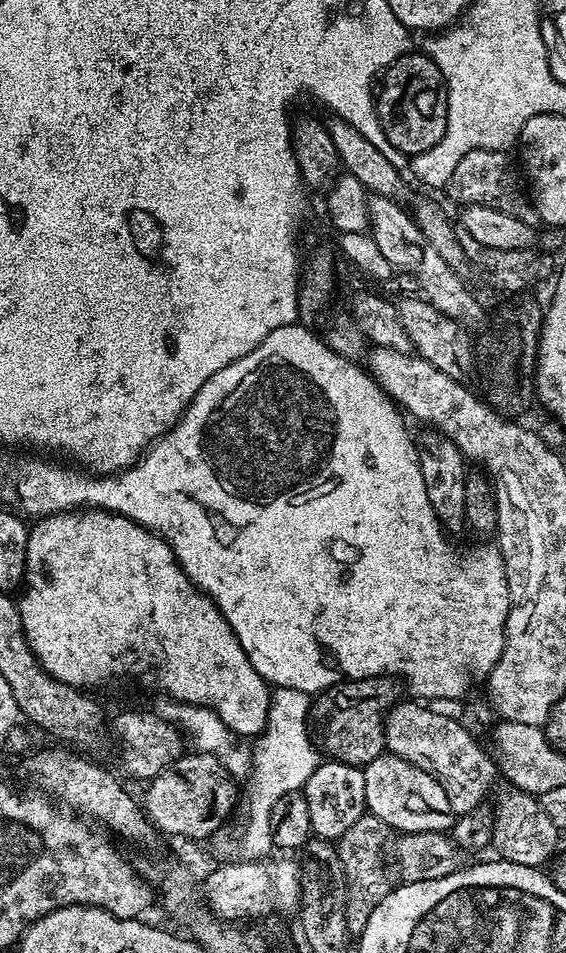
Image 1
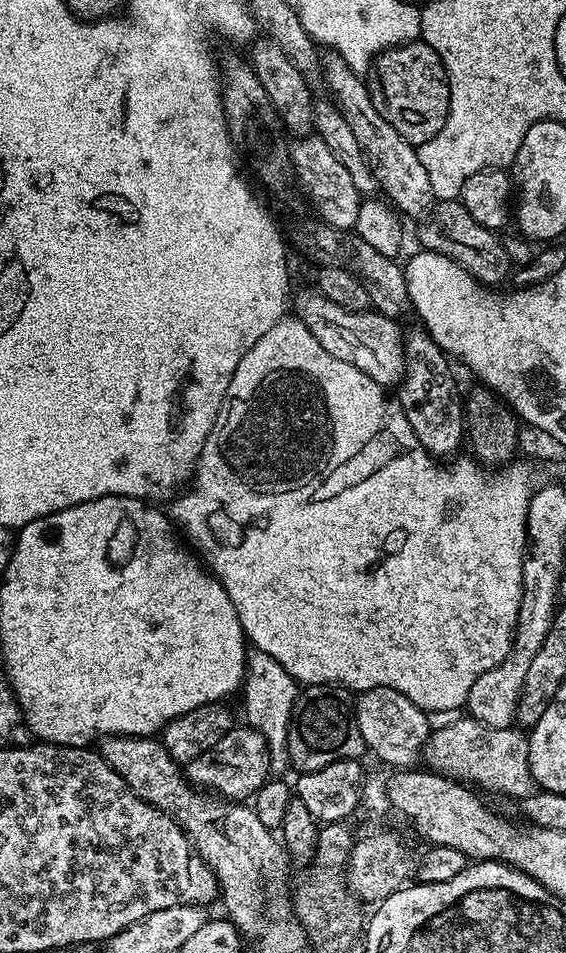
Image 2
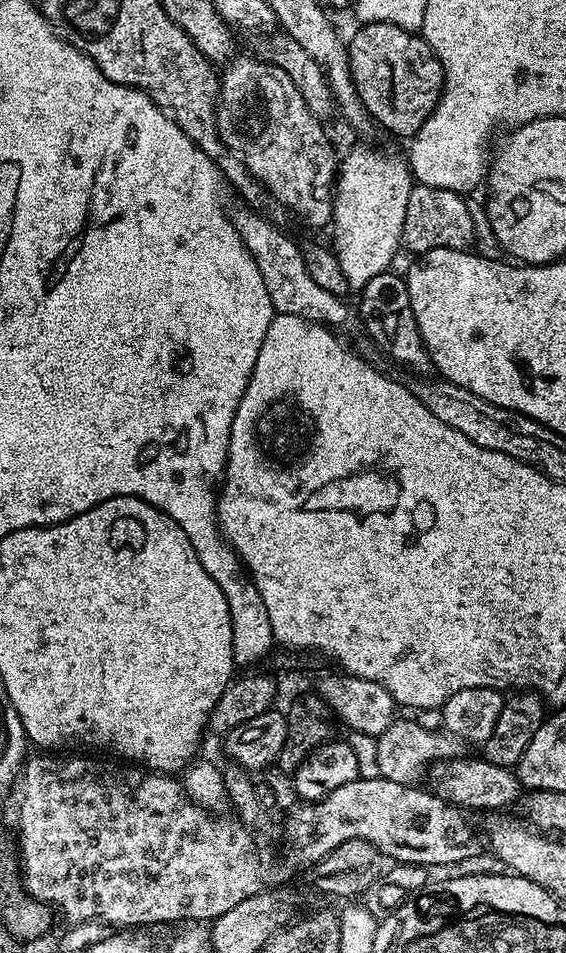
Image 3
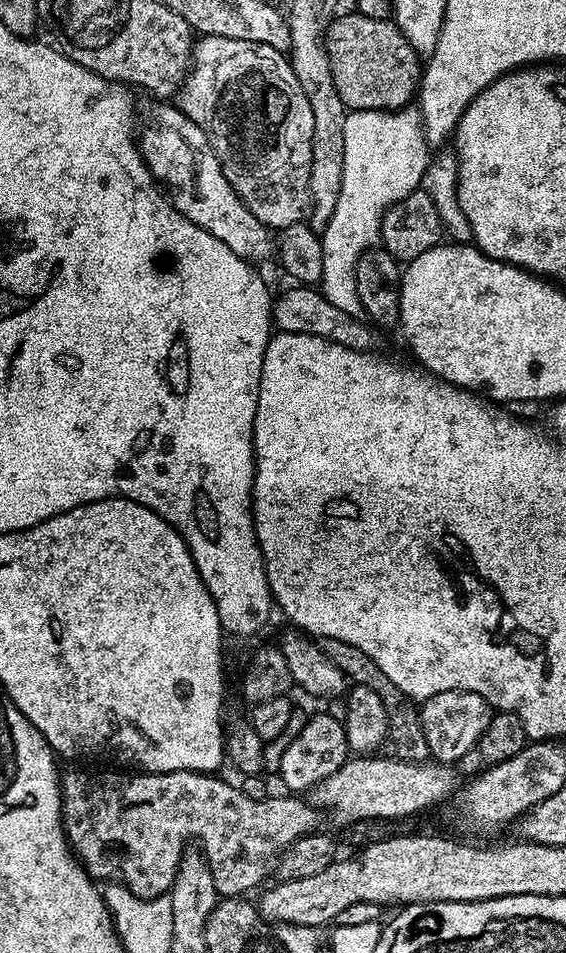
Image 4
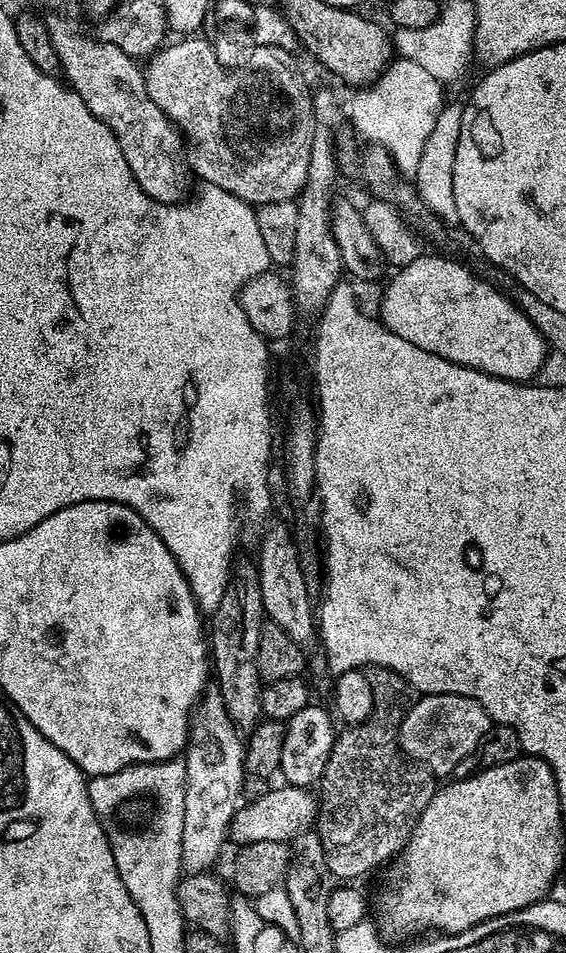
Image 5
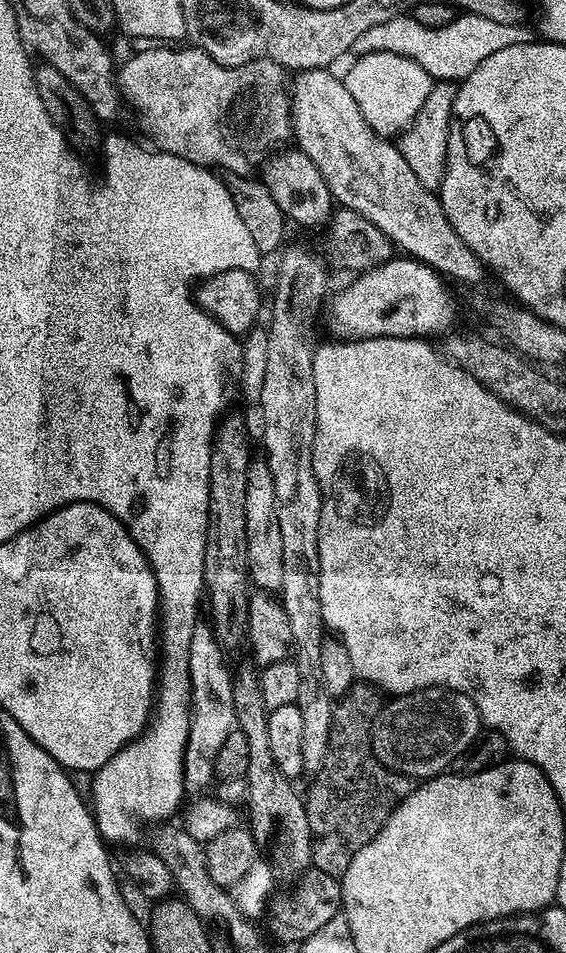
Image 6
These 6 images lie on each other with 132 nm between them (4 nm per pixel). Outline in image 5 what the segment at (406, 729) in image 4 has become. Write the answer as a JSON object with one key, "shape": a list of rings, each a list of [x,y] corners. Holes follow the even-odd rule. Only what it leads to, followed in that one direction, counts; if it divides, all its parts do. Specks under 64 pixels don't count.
{"shape":[[[377,664],[367,665],[363,674],[366,682],[370,682],[374,715],[363,724],[345,727],[337,735],[326,762],[324,777],[318,785],[318,807],[314,821],[314,831],[320,838],[325,866],[329,875],[340,882],[352,882],[355,876],[370,871],[374,864],[380,864],[392,855],[395,857],[407,843],[416,820],[438,791],[437,777],[403,755],[396,743],[396,730],[414,699],[412,685],[394,670]]]}

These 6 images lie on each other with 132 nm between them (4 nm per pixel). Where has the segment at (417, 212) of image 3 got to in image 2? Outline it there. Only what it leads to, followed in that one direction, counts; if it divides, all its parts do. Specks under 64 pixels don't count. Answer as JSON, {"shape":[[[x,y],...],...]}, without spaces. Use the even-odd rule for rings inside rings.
{"shape":[[[459,199],[436,200],[419,224],[421,249],[437,252],[458,262],[485,286],[496,286],[499,280],[509,279],[514,263],[507,256],[503,239],[495,231],[479,225]]]}

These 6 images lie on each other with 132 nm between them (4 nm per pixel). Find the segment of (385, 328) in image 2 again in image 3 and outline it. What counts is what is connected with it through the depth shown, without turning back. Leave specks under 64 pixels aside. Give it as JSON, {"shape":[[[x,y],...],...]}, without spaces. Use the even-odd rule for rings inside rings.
{"shape":[[[243,210],[235,213],[234,223],[246,250],[256,259],[256,272],[262,274],[266,294],[269,295],[273,309],[279,314],[290,314],[313,324],[344,324],[348,320],[348,308],[339,296],[322,290],[314,283],[314,278],[306,271],[306,262],[301,245],[296,245],[284,233],[285,229],[272,224],[259,212]]]}

